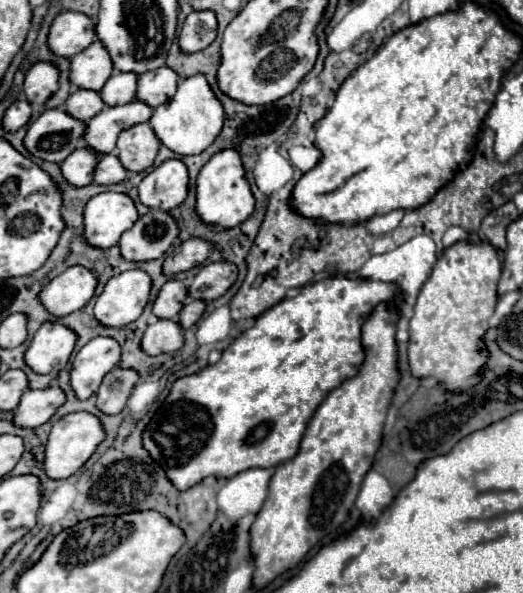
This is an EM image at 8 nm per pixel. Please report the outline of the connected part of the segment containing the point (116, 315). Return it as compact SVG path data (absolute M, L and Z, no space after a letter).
M143 270L113 276L95 302L95 318L107 328L123 328L137 320L149 300L151 278Z

